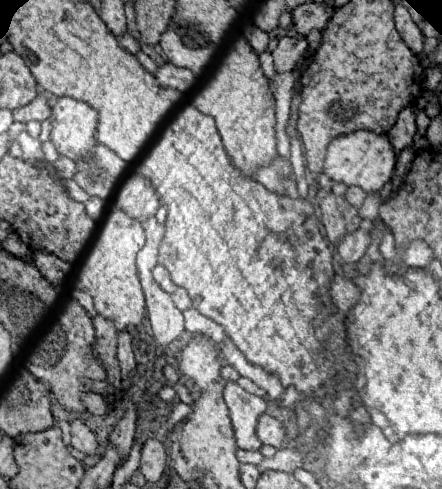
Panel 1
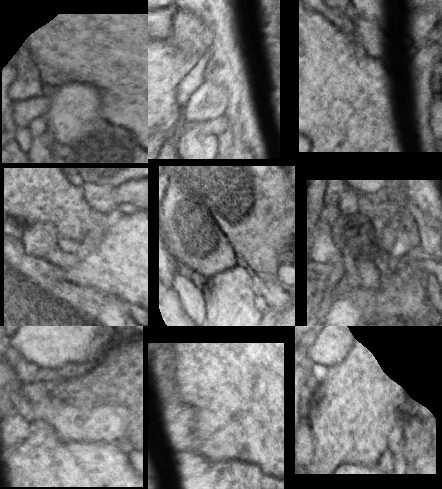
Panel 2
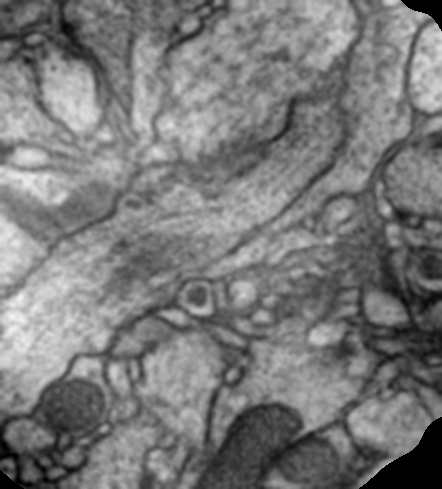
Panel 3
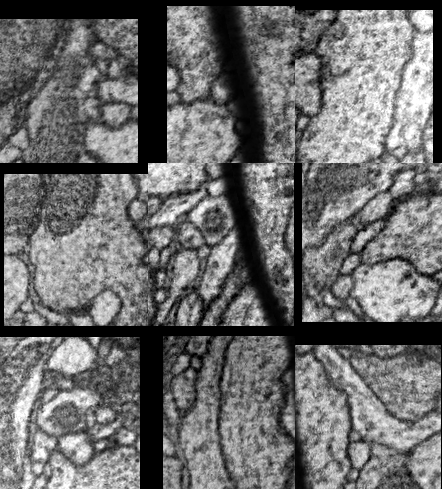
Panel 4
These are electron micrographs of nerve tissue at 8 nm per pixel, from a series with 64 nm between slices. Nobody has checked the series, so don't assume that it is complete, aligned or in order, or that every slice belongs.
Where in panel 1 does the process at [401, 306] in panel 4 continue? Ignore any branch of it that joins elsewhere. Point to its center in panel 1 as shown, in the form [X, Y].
[365, 160]

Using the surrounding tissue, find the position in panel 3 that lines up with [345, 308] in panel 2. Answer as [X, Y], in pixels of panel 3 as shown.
[383, 316]

